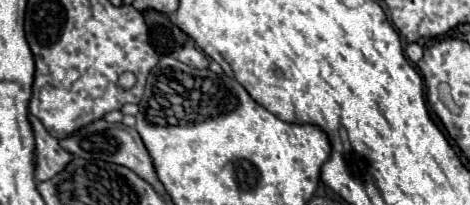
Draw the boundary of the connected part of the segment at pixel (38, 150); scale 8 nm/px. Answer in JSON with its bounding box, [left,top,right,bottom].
[29,114,73,182]

